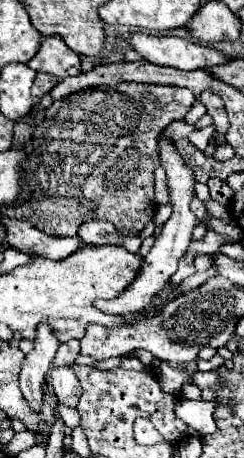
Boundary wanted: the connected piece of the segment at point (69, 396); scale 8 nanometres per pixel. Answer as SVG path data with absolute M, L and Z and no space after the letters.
M51 368L49 374L53 380L53 390L55 390L59 404L75 408L81 396L81 386L73 370L71 368Z

